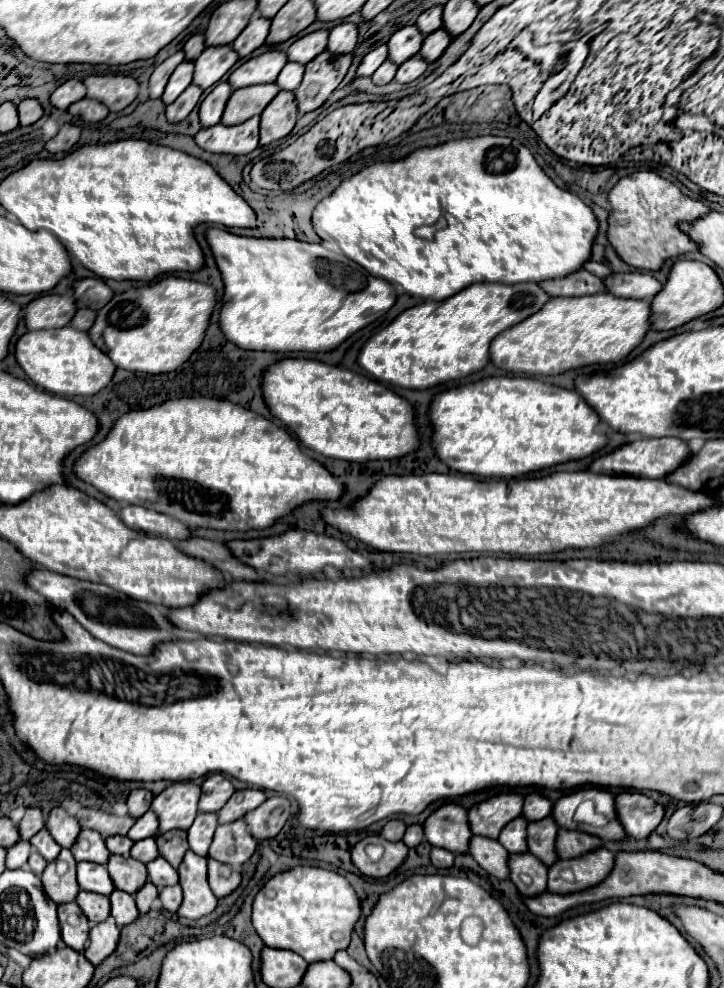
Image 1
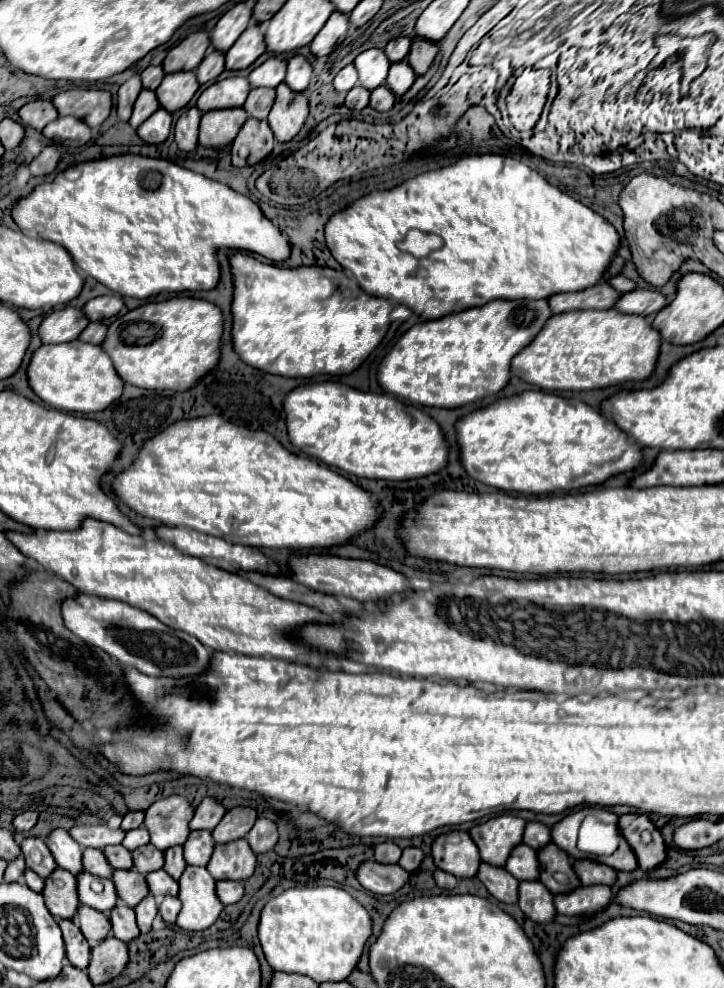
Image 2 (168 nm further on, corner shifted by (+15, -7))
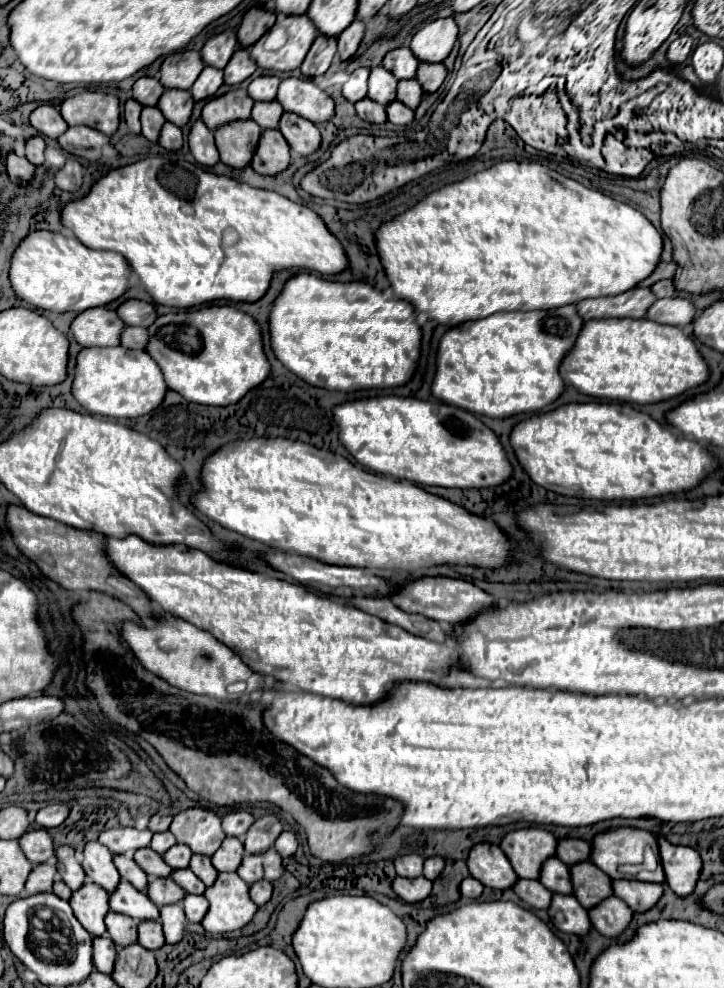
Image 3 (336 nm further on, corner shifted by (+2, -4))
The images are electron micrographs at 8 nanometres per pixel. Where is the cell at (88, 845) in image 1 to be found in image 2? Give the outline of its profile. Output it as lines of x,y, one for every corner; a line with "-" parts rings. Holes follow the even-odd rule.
83,849
83,869
97,877
111,877
113,871
101,849

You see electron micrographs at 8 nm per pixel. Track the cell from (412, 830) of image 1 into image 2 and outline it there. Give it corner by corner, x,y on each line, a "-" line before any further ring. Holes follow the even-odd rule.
405,847
403,853
401,853
399,865
401,865
405,871
411,873
411,871
415,871
415,869
419,867
421,859
423,859
423,851
421,851
419,847

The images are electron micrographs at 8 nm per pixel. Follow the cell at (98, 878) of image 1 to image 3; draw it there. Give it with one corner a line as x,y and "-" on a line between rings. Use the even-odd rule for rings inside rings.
122,880
118,890
114,894
110,894
110,908
114,912
126,914
126,916
130,916
130,918
134,918
138,922
142,922
142,920
158,920
158,914
160,914
160,908
154,906
154,902
150,902
148,894
138,892
126,880

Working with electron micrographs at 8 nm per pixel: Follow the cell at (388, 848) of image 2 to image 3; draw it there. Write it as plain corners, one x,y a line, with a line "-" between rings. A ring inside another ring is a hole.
408,854
402,858
396,858
394,862
398,876
402,878
418,878
422,876
422,866
424,866
424,858
418,854

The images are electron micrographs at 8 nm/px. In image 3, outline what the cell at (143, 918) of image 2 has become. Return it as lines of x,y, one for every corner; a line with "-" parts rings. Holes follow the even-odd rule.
170,904
160,908
160,924
168,944
178,944
186,932
186,914
180,904

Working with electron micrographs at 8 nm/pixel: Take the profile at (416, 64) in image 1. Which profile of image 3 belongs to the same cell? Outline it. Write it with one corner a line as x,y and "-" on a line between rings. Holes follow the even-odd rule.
392,102
388,108
388,120
392,124
398,124
398,126
406,126
414,120
414,110
410,110
408,106
404,106
402,102

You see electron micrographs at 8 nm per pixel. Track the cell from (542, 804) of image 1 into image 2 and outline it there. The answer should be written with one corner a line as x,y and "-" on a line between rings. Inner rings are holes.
529,821
525,825
525,845
533,847
533,849
541,849
543,845
547,845
551,841
549,837
549,827
539,823
539,821

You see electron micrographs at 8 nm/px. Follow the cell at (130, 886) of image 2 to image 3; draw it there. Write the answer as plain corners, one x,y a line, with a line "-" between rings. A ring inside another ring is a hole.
152,878
148,884
148,896
158,908
162,908
166,904
180,902
186,892
172,878

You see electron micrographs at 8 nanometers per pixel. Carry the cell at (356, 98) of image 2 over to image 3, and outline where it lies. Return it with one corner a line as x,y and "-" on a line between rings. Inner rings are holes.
364,98
360,102
356,102
356,112
362,120
366,122
372,122
372,124
382,124
386,122
386,108
384,106
378,106
378,102
370,100
370,98

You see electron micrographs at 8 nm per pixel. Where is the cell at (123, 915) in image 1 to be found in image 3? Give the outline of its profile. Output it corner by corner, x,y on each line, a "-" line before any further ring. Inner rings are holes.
140,922
138,924
138,944
144,946
146,950
162,948
166,942
164,942
160,922

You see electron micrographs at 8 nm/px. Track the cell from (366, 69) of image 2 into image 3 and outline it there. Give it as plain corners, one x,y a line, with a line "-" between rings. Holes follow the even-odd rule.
374,66
370,70
370,82
368,82
370,90
368,90
368,96
382,104
382,106
388,106
390,102
396,100
396,86
398,86
398,80
394,78
394,74
390,74
384,66

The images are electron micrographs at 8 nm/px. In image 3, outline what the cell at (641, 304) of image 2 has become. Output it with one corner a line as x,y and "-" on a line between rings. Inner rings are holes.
662,298
650,306
646,318
668,326
688,326
696,318
696,308
686,298

